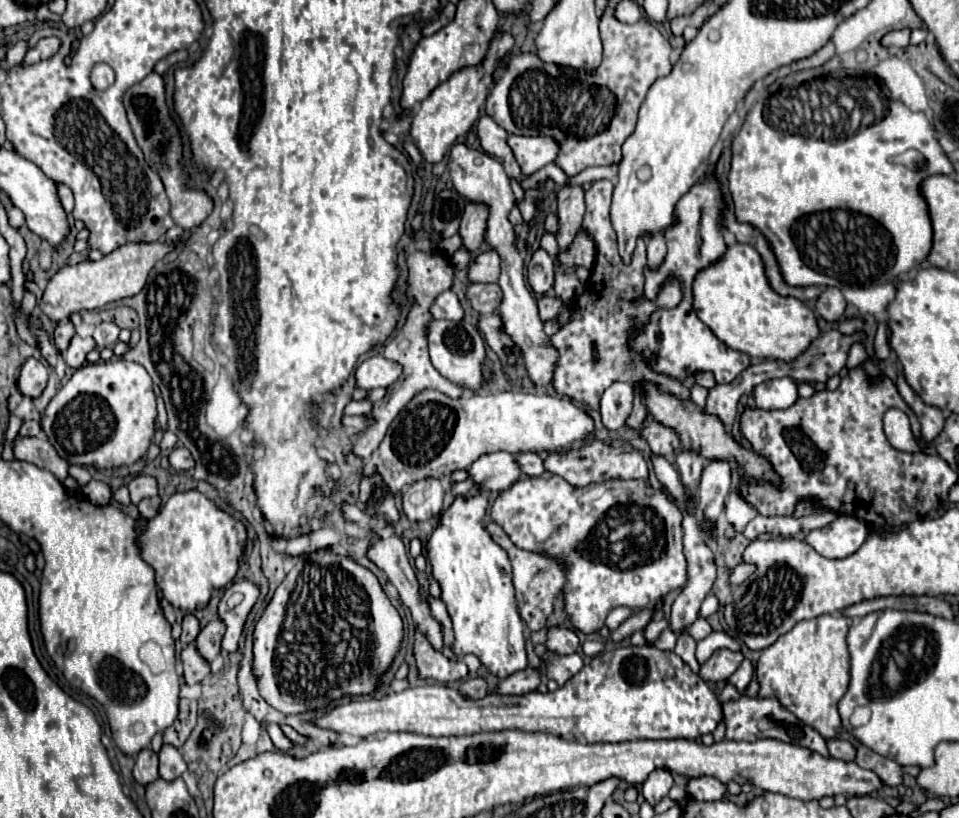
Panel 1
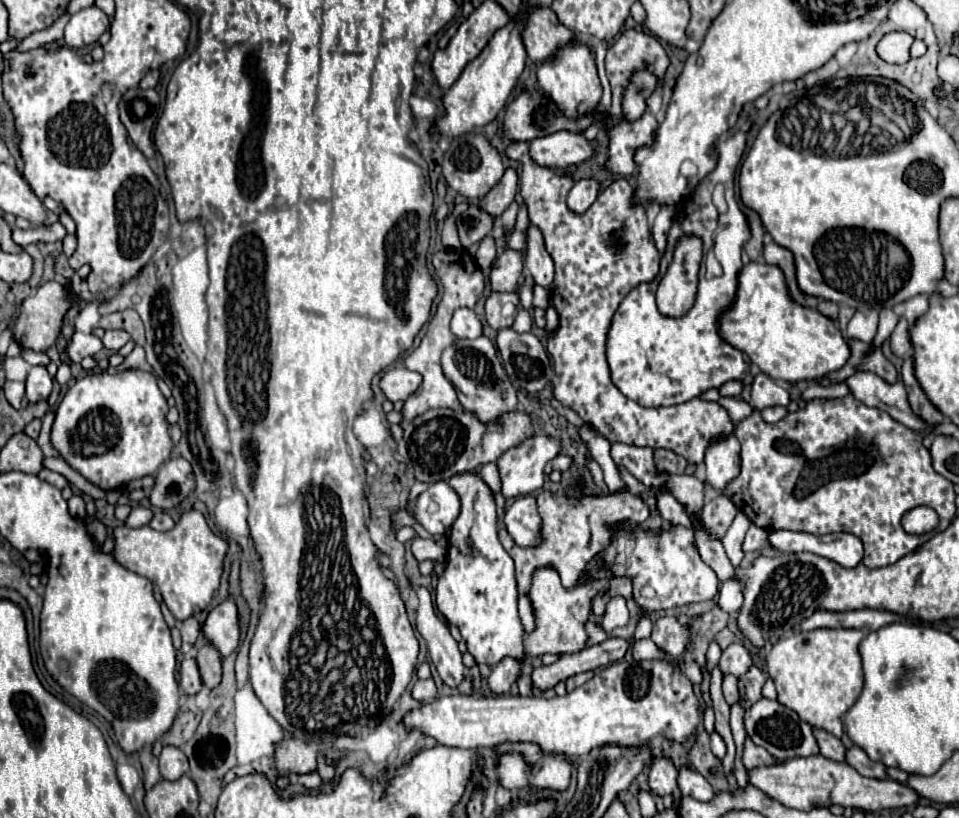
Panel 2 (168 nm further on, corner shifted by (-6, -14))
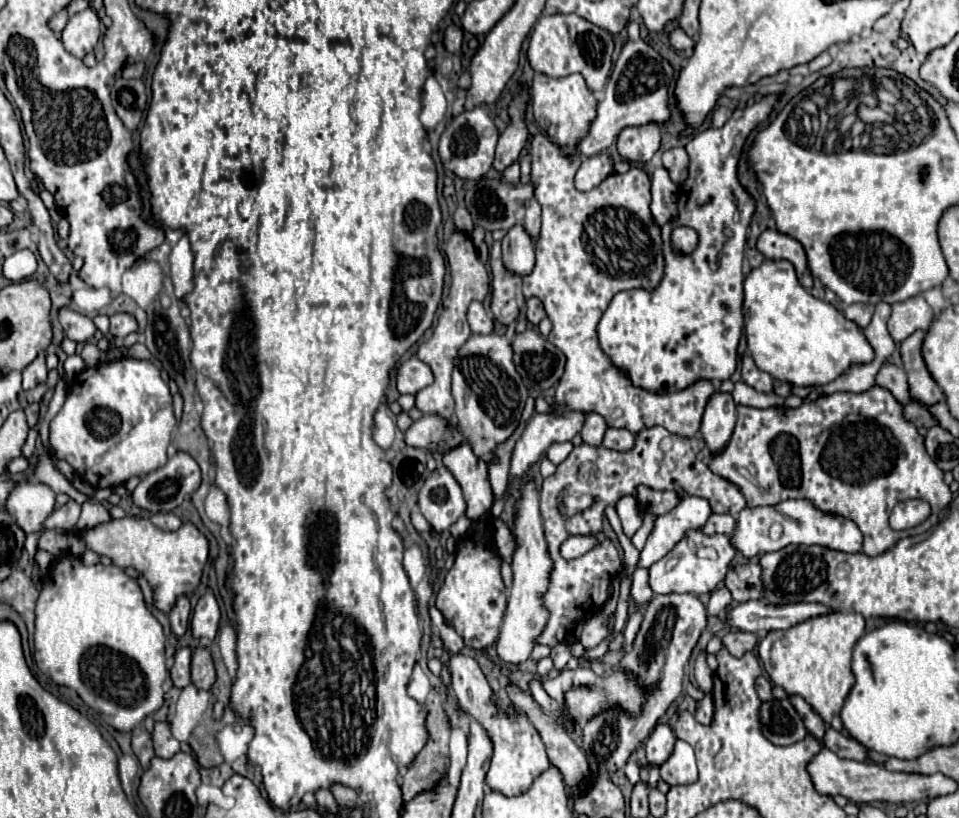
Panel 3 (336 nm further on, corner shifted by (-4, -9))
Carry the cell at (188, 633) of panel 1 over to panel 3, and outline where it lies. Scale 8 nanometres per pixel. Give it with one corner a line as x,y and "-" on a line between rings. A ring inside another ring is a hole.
180,597
174,603
174,607
168,613
168,619
170,619
172,631
176,633
176,637
182,637
188,629
188,619
190,619
190,601
188,601
188,597

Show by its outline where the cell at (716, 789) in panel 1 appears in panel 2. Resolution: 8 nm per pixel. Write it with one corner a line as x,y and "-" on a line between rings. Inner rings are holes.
688,768
680,770
680,774
678,774
678,786
680,786
680,790
682,790
684,796
690,796
690,798
694,798
698,802
712,802
714,796
716,796
716,792
712,790
710,782
702,774
692,772

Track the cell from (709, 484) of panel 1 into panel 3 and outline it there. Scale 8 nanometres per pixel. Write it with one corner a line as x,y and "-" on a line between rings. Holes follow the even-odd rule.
716,391
706,403
706,411
700,423
700,435
706,441
710,453
718,453
718,449
726,445
730,433
734,431
734,421
736,403
732,399
732,393

